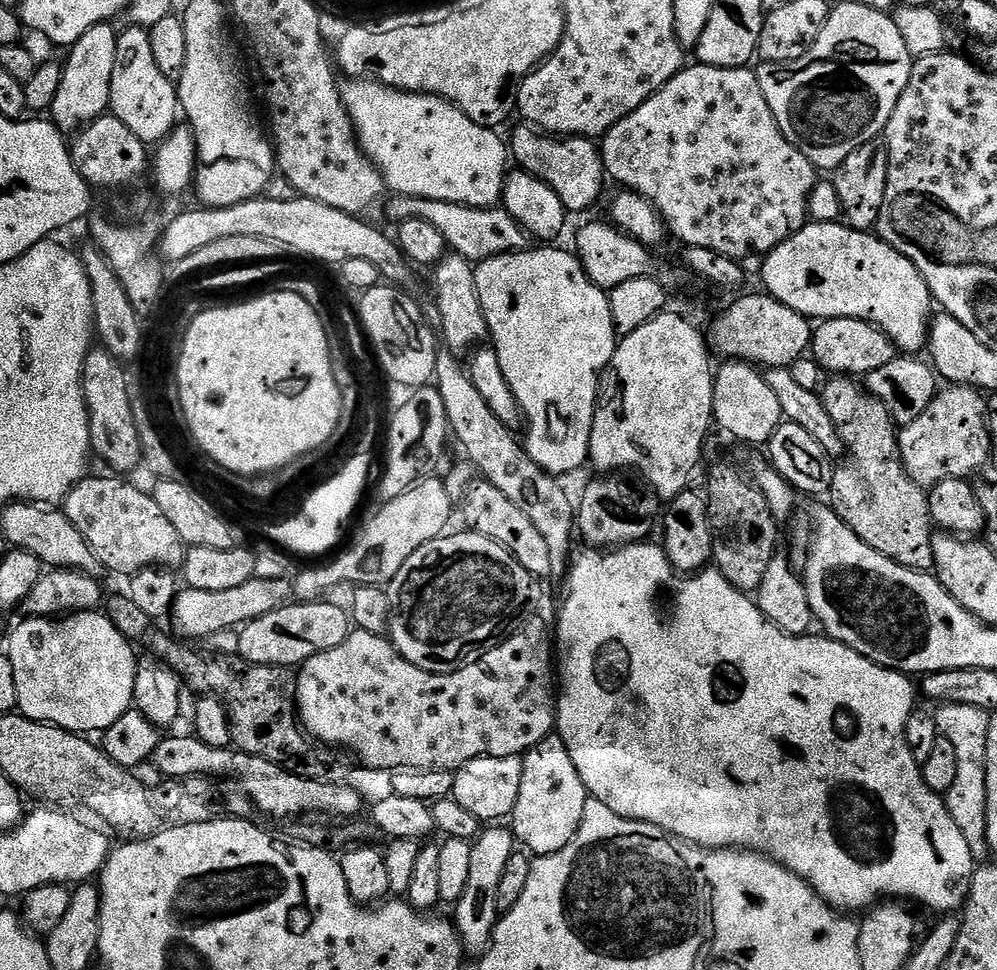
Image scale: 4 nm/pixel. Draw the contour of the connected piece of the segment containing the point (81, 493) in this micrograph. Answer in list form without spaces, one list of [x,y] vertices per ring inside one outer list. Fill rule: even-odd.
[[[112,474],[92,475],[85,475],[84,479],[72,487],[62,502],[62,511],[66,518],[70,518],[70,522],[74,522],[78,534],[86,538],[101,569],[121,572],[124,578],[132,577],[143,568],[179,569],[184,562],[185,542],[178,530],[174,530],[173,524],[166,519],[166,514],[162,514],[151,491],[143,492],[142,489],[127,484],[124,481],[127,479]]]

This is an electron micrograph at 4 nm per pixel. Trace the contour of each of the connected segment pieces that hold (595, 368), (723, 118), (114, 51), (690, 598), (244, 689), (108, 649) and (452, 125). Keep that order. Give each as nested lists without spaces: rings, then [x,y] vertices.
[[[540,246],[537,252],[525,250],[523,252],[511,252],[495,256],[489,260],[475,265],[476,281],[478,282],[478,298],[482,302],[482,310],[486,314],[488,323],[488,335],[491,347],[498,354],[498,362],[502,362],[502,374],[506,374],[506,382],[510,382],[510,390],[514,390],[514,398],[518,398],[523,419],[528,424],[528,440],[526,447],[530,458],[542,466],[551,476],[564,478],[567,472],[576,472],[583,464],[589,463],[588,451],[590,450],[590,434],[594,426],[594,414],[600,398],[600,377],[608,369],[610,358],[614,354],[618,343],[614,318],[610,318],[610,302],[608,292],[599,288],[595,282],[586,274],[586,270],[580,265],[579,260],[571,251],[563,252],[556,246]]]
[[[699,62],[691,66],[681,68],[680,73],[666,86],[659,88],[634,114],[622,118],[602,137],[599,145],[600,153],[604,159],[604,171],[620,183],[624,190],[637,192],[655,206],[656,211],[664,217],[665,225],[673,237],[681,240],[681,245],[693,248],[702,246],[706,250],[718,250],[718,254],[726,254],[730,258],[741,262],[747,261],[747,256],[763,257],[773,252],[787,236],[793,236],[798,230],[802,230],[809,219],[809,200],[818,183],[818,169],[802,154],[793,144],[785,138],[766,98],[762,94],[762,86],[758,86],[758,78],[751,67],[747,68],[719,68],[718,66],[706,66]]]
[[[111,23],[94,26],[86,30],[86,34],[82,34],[82,38],[78,38],[78,42],[67,49],[68,61],[63,61],[62,82],[58,82],[58,94],[54,94],[50,109],[52,123],[65,134],[75,133],[109,111],[112,102],[110,86],[114,78],[114,58],[118,54],[118,32],[112,27]]]
[[[652,543],[628,544],[625,548],[615,550],[584,550],[580,557],[577,555],[571,561],[566,577],[568,593],[565,594],[564,605],[560,608],[560,617],[557,618],[556,624],[554,620],[554,652],[558,657],[558,699],[556,701],[555,731],[562,738],[562,742],[566,742],[566,750],[570,750],[574,770],[578,770],[589,797],[610,806],[610,810],[614,810],[614,814],[618,814],[622,818],[653,824],[662,831],[669,832],[680,840],[685,840],[688,844],[697,844],[699,848],[735,848],[746,852],[759,852],[760,855],[781,864],[783,868],[788,868],[794,874],[798,874],[798,878],[805,880],[830,907],[844,914],[863,913],[865,910],[879,905],[885,898],[895,898],[897,901],[904,902],[907,901],[907,896],[912,900],[917,900],[920,904],[925,904],[928,908],[933,908],[936,914],[959,913],[968,902],[968,891],[974,871],[974,857],[966,838],[962,838],[962,830],[958,830],[958,822],[954,822],[954,818],[950,818],[945,797],[939,792],[932,792],[930,786],[926,786],[922,765],[914,758],[914,754],[910,754],[910,746],[906,746],[904,731],[910,714],[917,707],[917,685],[915,688],[908,681],[911,679],[905,673],[878,666],[874,662],[870,662],[870,658],[850,650],[850,646],[833,640],[827,634],[819,634],[820,636],[816,636],[817,634],[806,636],[786,634],[778,626],[774,626],[774,622],[770,622],[766,618],[766,614],[762,614],[762,610],[749,593],[737,590],[718,570],[711,570],[712,572],[701,570],[695,574],[681,574],[677,572],[671,560],[668,559],[668,554],[663,547],[659,543]]]
[[[140,616],[138,622],[140,636],[148,640],[152,647],[151,655],[155,659],[172,669],[196,694],[218,696],[227,704],[232,743],[239,751],[248,752],[251,756],[271,757],[277,762],[283,762],[289,769],[298,770],[302,778],[314,782],[342,784],[353,779],[352,771],[358,768],[355,756],[319,742],[310,743],[309,737],[298,723],[294,688],[285,669],[273,668],[271,664],[249,664],[238,654],[207,656],[204,652],[187,648],[192,646],[171,635],[168,637],[164,632],[152,632],[154,622],[149,616]]]
[[[103,611],[78,612],[63,618],[24,618],[8,636],[6,655],[14,666],[19,715],[77,734],[103,734],[132,707],[138,655],[123,631]]]
[[[352,78],[347,81],[342,88],[344,105],[348,111],[348,116],[352,119],[352,124],[356,128],[356,135],[360,141],[361,148],[364,149],[365,156],[369,156],[376,163],[376,169],[384,176],[384,183],[389,189],[398,190],[402,196],[417,196],[418,198],[434,198],[438,202],[454,202],[455,204],[465,204],[475,208],[495,208],[501,203],[506,191],[506,173],[510,168],[510,148],[499,135],[499,131],[478,126],[464,113],[461,108],[451,104],[449,100],[443,100],[441,96],[433,96],[426,92],[399,92],[397,88],[387,88],[385,84],[377,82],[372,78]]]

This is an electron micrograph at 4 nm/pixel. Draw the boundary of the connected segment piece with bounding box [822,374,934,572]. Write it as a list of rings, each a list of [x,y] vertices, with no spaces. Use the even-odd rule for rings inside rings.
[[[843,374],[829,379],[822,389],[824,409],[830,414],[830,418],[836,423],[836,429],[840,440],[844,444],[846,459],[844,465],[837,467],[832,473],[832,490],[830,493],[830,507],[839,520],[866,546],[874,546],[886,558],[898,562],[907,568],[913,568],[915,572],[932,572],[934,568],[934,550],[932,538],[934,525],[928,514],[928,492],[914,483],[910,474],[906,474],[906,466],[900,457],[900,437],[898,425],[893,420],[888,407],[878,398],[874,398],[863,383],[849,378]]]

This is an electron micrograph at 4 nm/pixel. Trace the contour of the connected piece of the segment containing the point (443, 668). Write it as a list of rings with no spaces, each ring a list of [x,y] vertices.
[[[471,530],[463,531],[439,536],[414,550],[406,558],[406,566],[386,586],[390,602],[387,635],[406,662],[434,674],[457,672],[483,652],[497,648],[529,620],[540,604],[541,581],[537,577],[531,576],[498,542]]]

